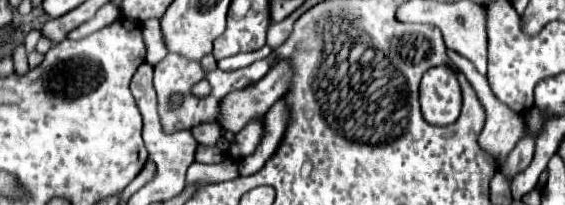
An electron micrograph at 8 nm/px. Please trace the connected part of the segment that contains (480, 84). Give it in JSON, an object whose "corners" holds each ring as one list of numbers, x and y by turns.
{"corners":[[448,49,448,57,450,57,452,65,454,65,458,71,462,71,462,73,466,75,466,79,468,79,470,85,476,89,478,99,482,101,482,105,484,105,484,109,486,109,486,125,484,125,484,129,482,129,482,133,480,133,480,137,478,137,478,143,480,143,482,149,486,149,486,151,494,157,496,165,502,167,502,165,504,165,504,159,508,157,508,153,515,147,515,142,527,134,523,115,512,111,508,105,504,105,502,101,496,99,496,95,492,93,492,89,490,89,490,85,488,85,488,79,486,79,484,75,480,75,480,73,476,71,476,67,474,67,466,57,462,57,460,53,456,53,456,51,452,51,452,49]]}

